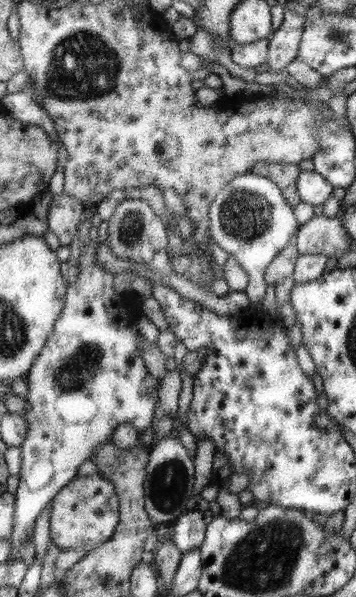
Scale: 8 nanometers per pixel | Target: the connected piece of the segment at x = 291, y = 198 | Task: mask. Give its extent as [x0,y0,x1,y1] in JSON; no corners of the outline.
[250,162,302,208]

